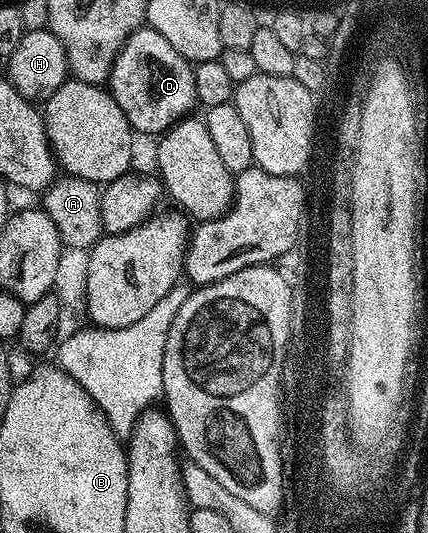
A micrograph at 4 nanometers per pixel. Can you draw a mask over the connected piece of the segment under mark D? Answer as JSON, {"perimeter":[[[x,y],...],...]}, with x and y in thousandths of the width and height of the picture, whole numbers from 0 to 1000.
{"perimeter":[[[346,47],[325,51],[297,73],[294,86],[266,116],[266,131],[257,135],[252,169],[280,197],[280,205],[290,205],[290,220],[299,220],[315,248],[332,251],[334,246],[341,253],[360,253],[357,257],[376,255],[409,231],[437,221],[451,210],[444,206],[463,193],[451,124],[430,107],[421,107],[421,99],[411,99],[411,92],[402,92],[402,84],[393,84],[393,77],[374,69],[374,62],[364,62]]]}

